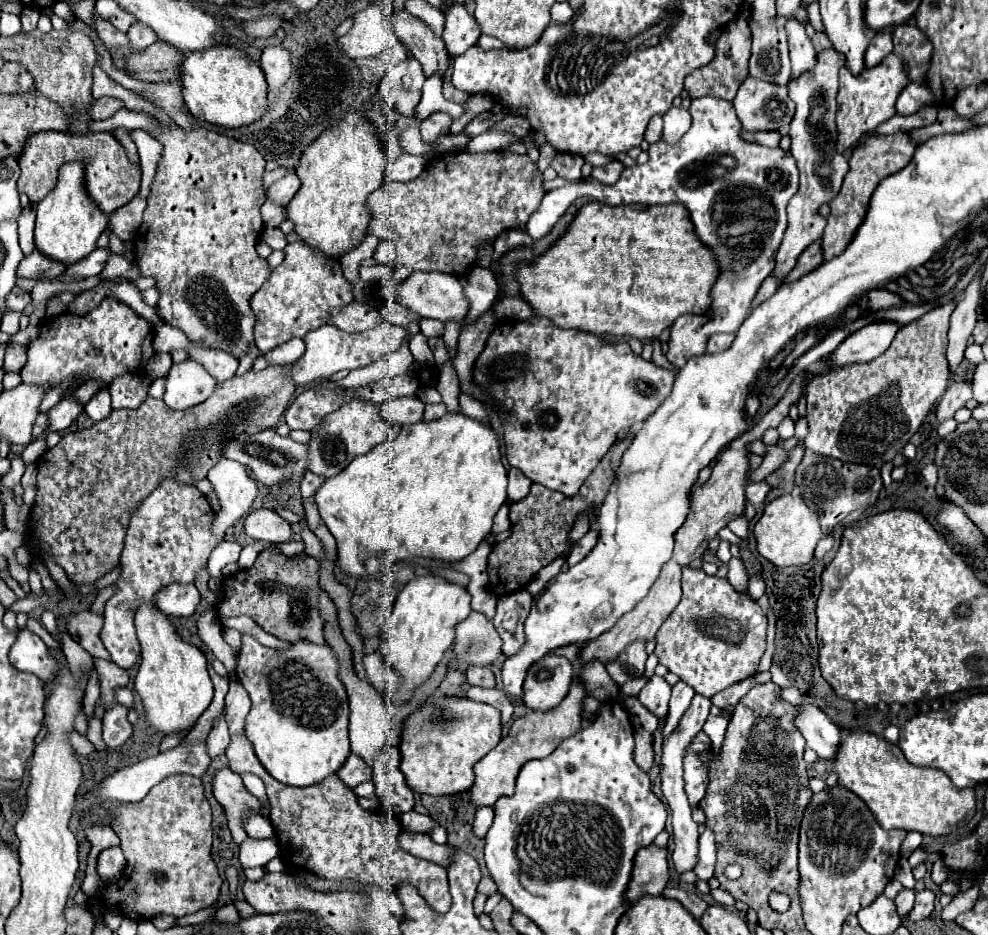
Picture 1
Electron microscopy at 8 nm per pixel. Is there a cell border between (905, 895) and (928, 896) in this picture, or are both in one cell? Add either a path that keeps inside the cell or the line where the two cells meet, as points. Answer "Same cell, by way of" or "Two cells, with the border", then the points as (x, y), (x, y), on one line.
Two cells, with the border (905, 919), (908, 916), (908, 913), (912, 910), (912, 907), (914, 907), (916, 889)

